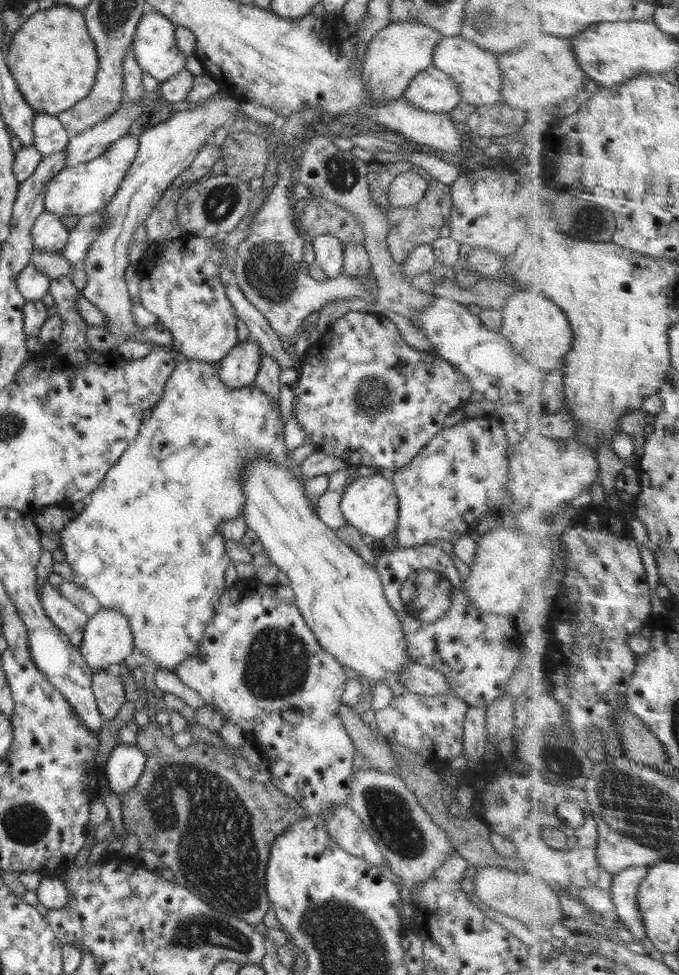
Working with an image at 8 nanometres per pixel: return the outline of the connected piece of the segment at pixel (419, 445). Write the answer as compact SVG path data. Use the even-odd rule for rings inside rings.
M348 312L342 318L338 318L317 342L308 347L302 356L298 372L299 378L298 385L294 390L295 404L293 405L293 412L296 415L296 419L298 419L298 423L305 431L306 437L310 439L310 442L317 450L336 456L336 458L346 461L348 465L357 468L359 466L373 466L378 469L388 468L388 470L396 471L400 470L404 464L410 464L412 459L436 436L436 433L442 428L446 416L449 416L454 410L468 402L468 398L474 392L464 374L456 371L448 362L432 351L420 352L420 350L410 348L402 338L398 328L388 318L378 313Z

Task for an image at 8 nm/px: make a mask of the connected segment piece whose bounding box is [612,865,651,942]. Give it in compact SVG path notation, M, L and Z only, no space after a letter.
M651 866L632 867L615 876L613 898L620 914L620 919L629 932L636 937L636 942L648 938L643 912L640 911L640 890L650 872Z

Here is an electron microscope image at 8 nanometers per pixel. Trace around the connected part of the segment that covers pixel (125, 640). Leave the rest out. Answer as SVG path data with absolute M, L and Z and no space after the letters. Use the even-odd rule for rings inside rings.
M100 608L88 619L79 651L92 671L108 670L114 664L130 661L133 647L133 634L126 617L112 608Z

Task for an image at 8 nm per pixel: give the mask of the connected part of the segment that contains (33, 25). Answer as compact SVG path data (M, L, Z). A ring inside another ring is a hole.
M54 4L45 10L38 9L23 21L10 41L6 64L33 111L57 115L89 96L100 59L83 11L72 5Z

